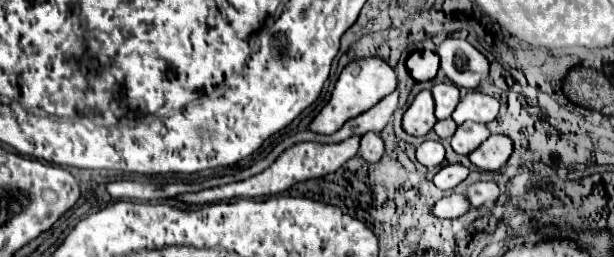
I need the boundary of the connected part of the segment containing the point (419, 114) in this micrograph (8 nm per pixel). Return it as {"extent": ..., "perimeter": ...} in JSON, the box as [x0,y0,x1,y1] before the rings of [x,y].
{"extent":[402,90,436,136],"perimeter":[[[422,90],[408,106],[402,118],[402,128],[412,136],[426,136],[436,124],[434,100],[430,90]]]}

